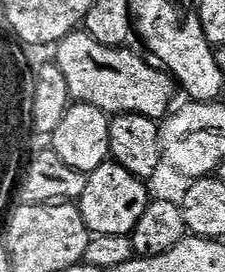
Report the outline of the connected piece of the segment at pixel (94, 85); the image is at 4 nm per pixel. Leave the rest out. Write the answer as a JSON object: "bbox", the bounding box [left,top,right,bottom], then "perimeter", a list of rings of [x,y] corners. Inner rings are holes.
{"bbox":[57,30,176,120],"perimeter":[[[76,30],[70,32],[68,36],[58,45],[59,58],[57,58],[63,71],[70,74],[70,77],[76,82],[83,92],[82,99],[91,103],[95,107],[99,107],[108,114],[141,114],[148,118],[163,120],[175,98],[176,79],[162,67],[155,67],[147,62],[143,57],[135,52],[131,52],[129,48],[107,46],[101,43],[96,35],[87,34],[84,30]]]}

